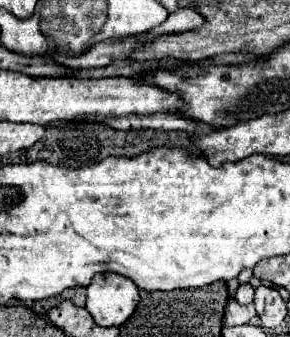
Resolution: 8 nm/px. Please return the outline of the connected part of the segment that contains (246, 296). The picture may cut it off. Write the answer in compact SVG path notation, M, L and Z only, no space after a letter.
M241 284L239 286L239 290L237 290L237 296L235 296L235 300L239 302L239 304L251 304L253 302L253 288L251 288L251 284Z

